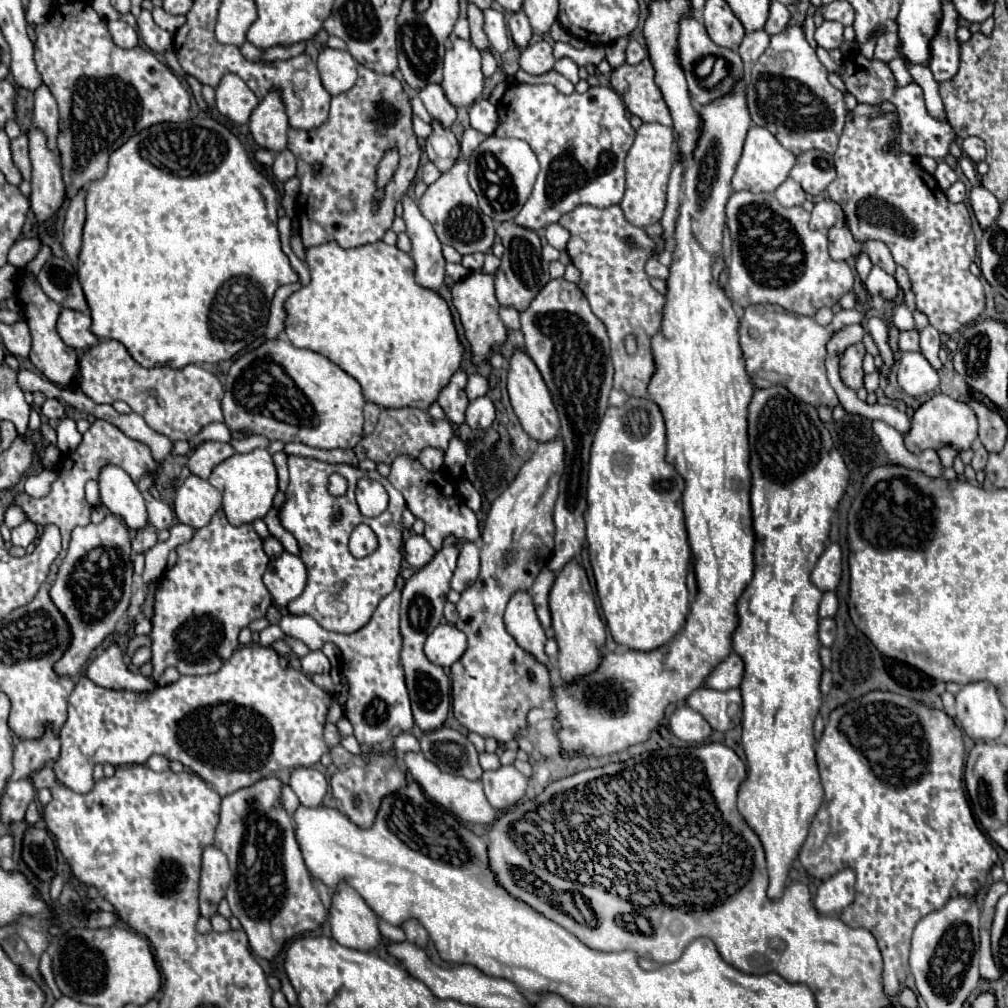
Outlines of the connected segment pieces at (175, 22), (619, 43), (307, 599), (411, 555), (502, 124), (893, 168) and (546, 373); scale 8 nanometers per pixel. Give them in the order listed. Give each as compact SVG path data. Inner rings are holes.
M157 6L151 10L151 14L153 14L155 24L161 26L161 28L165 28L165 30L169 30L169 32L177 32L179 26L183 26L183 22L185 22L183 16L171 16L163 8L157 8Z
M619 38L613 44L609 44L607 50L607 62L611 64L611 68L617 68L625 62L625 48L627 48L627 40L629 38Z
M289 456L287 464L289 464L291 482L285 492L287 500L279 510L279 520L281 520L281 526L295 536L295 540L301 548L301 560L305 562L307 572L309 572L305 592L299 598L295 598L295 602L289 602L287 610L291 614L309 614L325 630L331 630L331 632L341 632L341 634L357 632L369 622L379 600L385 598L387 594L391 594L395 588L395 580L399 576L401 560L403 560L403 556L401 556L401 530L403 530L401 514L405 510L405 500L403 500L401 492L395 490L389 484L389 480L383 478L377 470L367 472L367 470L361 470L361 468L349 466L349 464L325 464L321 460L301 458L301 456ZM333 472L345 472L345 478L349 482L345 496L335 498L327 492L327 478ZM365 476L381 482L389 494L389 506L383 514L379 514L379 518L367 518L357 508L355 484L359 478L365 478ZM361 522L371 526L371 530L377 534L379 548L365 558L353 558L353 554L349 552L349 546L347 546L349 534ZM321 590L323 592L327 590L333 596L341 598L341 602L347 604L347 612L343 616L321 616L315 608L315 596Z
M413 534L409 540L405 540L403 552L405 552L405 560L409 562L409 566L413 570L423 568L435 554L431 544L423 536L419 536L419 534Z
M511 84L499 106L495 136L525 140L535 152L541 172L517 222L529 230L541 230L581 204L607 208L619 204L625 192L625 154L635 140L625 104L613 88L591 86L585 94L561 94L551 84Z
M857 104L847 112L847 122L833 156L837 178L827 186L827 194L843 208L847 226L855 238L861 242L873 238L887 244L893 260L909 272L917 308L927 314L929 324L941 334L953 334L961 326L973 322L985 310L985 292L979 278L973 278L969 270L975 260L975 235L969 210L963 202L951 204L937 180L919 166L911 154L901 152L897 112L883 112L881 104Z
M565 278L549 280L539 294L531 300L531 304L519 312L521 318L521 330L525 334L525 350L537 364L547 388L551 390L555 408L559 412L561 420L561 436L567 446L565 454L565 474L559 484L559 498L555 504L555 546L551 560L547 568L551 572L559 572L571 558L577 556L577 544L579 552L583 546L585 530L583 530L583 512L587 508L587 462L589 462L589 450L591 450L591 440L595 436L595 430L599 426L599 418L603 418L605 410L609 408L609 392L613 390L613 362L609 356L609 336L605 324L591 312L591 306L581 292L581 288L573 282L567 282Z

